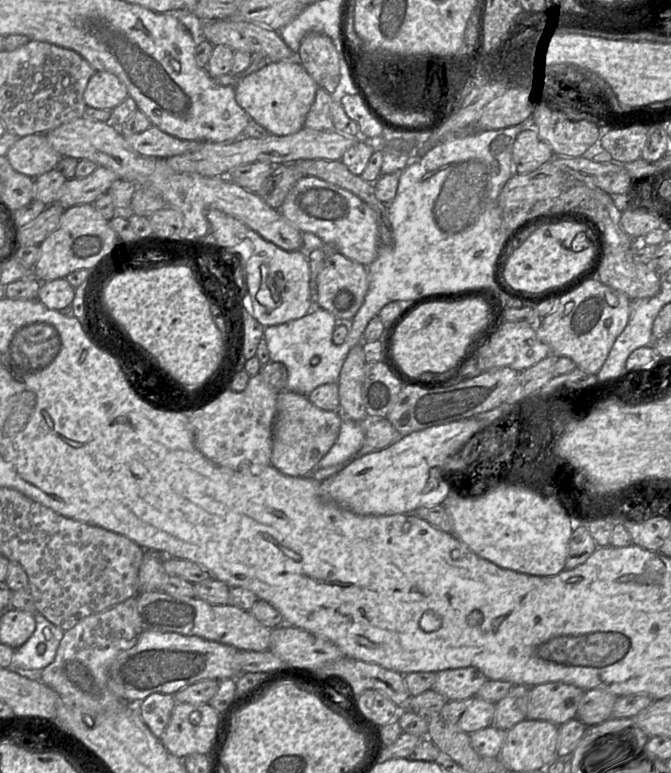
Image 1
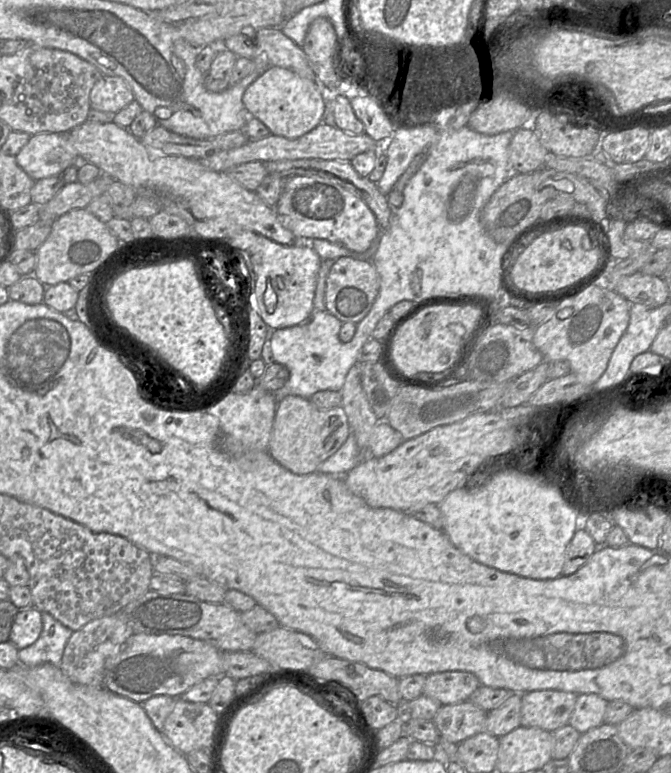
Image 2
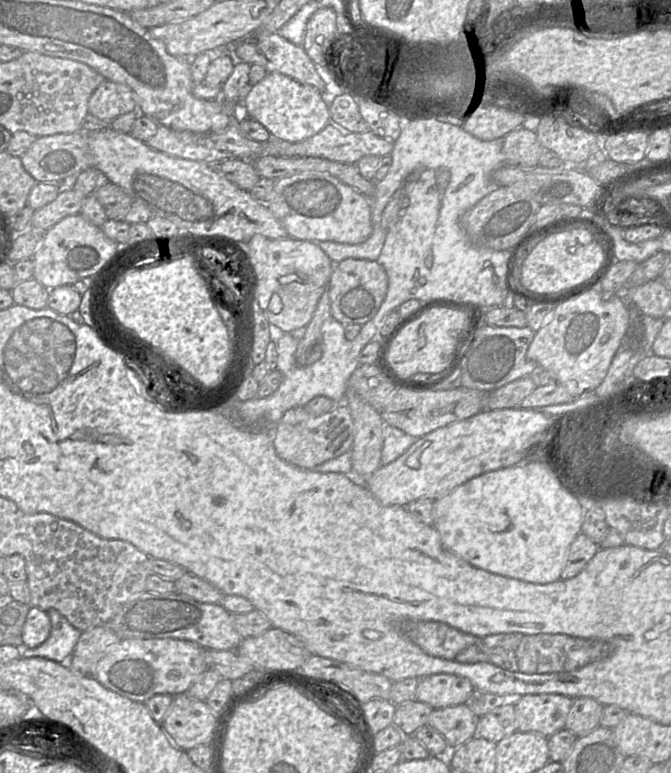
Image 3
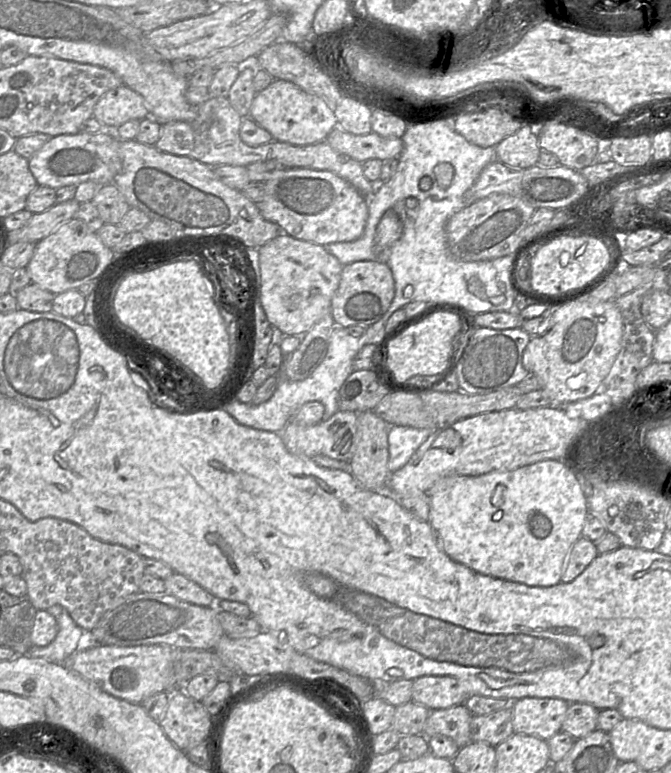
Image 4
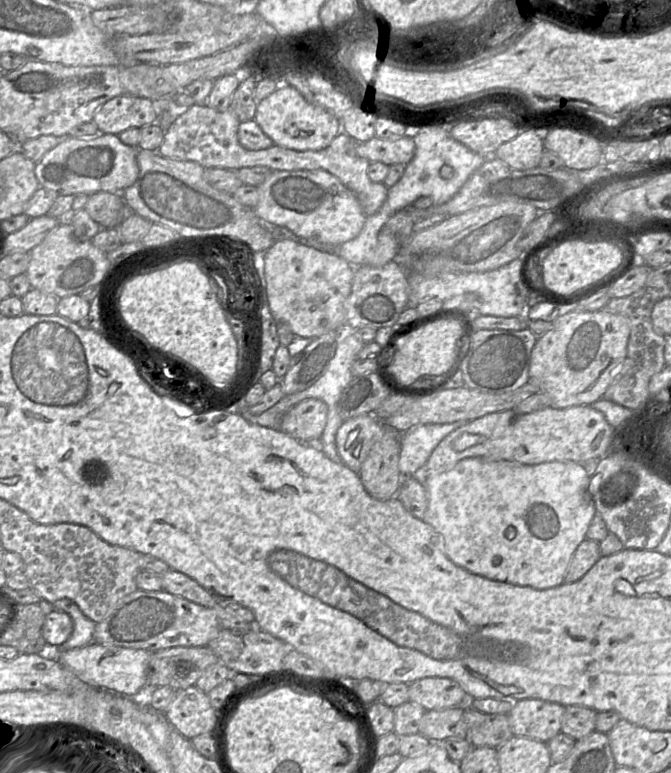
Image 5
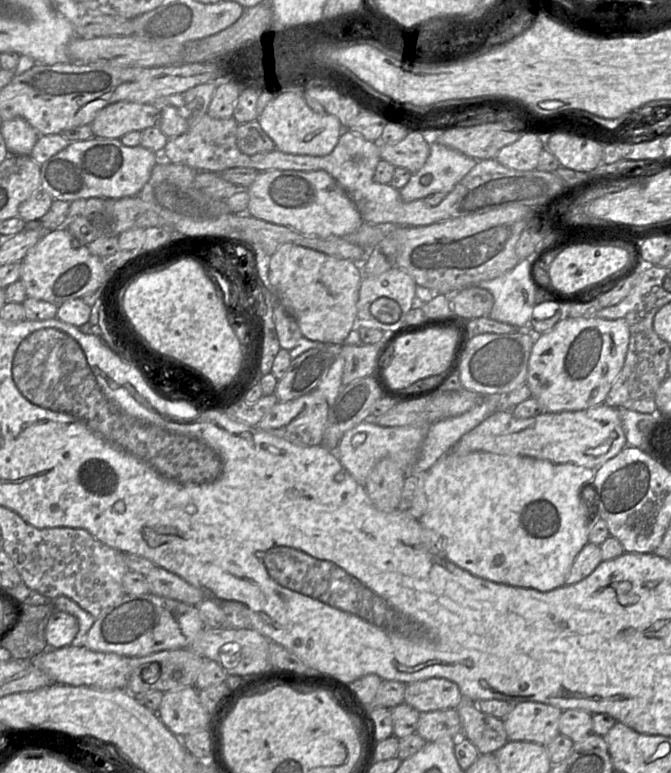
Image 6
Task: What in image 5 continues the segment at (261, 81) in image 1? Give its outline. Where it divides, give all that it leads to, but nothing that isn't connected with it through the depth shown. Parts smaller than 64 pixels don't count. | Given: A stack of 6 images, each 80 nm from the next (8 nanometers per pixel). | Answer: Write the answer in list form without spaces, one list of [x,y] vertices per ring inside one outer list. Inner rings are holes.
[[[283,83],[257,105],[254,120],[275,145],[297,151],[324,149],[342,131],[339,118],[325,108],[308,102],[287,83]]]

